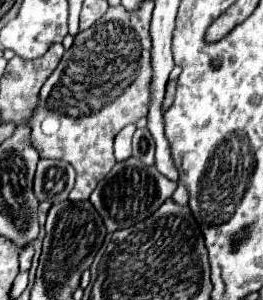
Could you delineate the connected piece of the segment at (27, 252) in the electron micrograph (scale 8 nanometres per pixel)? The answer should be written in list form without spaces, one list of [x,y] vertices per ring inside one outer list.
[[[26,245],[24,248],[20,250],[19,253],[20,272],[28,271],[30,269],[33,255],[34,249],[32,245]]]

